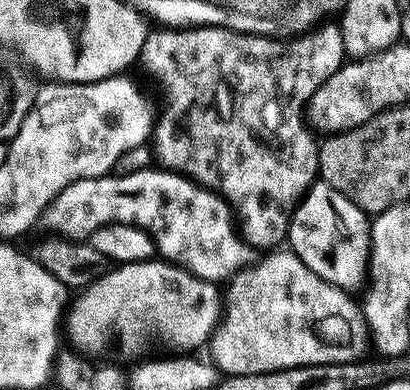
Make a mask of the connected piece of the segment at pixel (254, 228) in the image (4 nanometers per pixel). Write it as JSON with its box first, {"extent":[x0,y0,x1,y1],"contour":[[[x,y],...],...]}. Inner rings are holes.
{"extent":[141,24,347,251],"contour":[[[337,24],[322,25],[311,28],[301,35],[290,35],[283,39],[278,35],[263,35],[261,33],[237,33],[234,29],[219,29],[217,25],[203,25],[201,27],[158,27],[147,32],[146,42],[142,48],[141,64],[146,64],[156,76],[162,80],[170,102],[166,105],[166,111],[161,113],[156,126],[152,131],[152,151],[156,161],[161,168],[172,172],[180,173],[197,181],[206,189],[217,191],[230,206],[240,232],[246,243],[258,251],[270,251],[287,240],[290,216],[288,206],[295,202],[319,176],[318,172],[318,147],[319,138],[310,134],[306,126],[306,104],[309,106],[314,99],[317,89],[330,78],[338,69],[342,68],[344,58],[347,56],[342,38],[342,30]]]}

